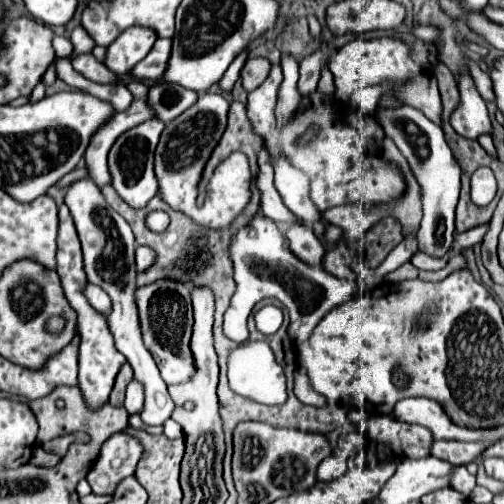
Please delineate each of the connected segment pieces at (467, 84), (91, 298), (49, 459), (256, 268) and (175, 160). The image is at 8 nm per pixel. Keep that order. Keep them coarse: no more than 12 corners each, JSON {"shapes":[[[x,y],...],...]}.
{"shapes":[[[469,75],[461,77],[461,101],[449,117],[467,139],[491,133],[485,101]],[[93,283],[85,285],[85,299],[97,311],[107,313],[101,307],[101,291]],[[41,447],[33,451],[29,459],[33,465],[53,467],[59,457],[43,451]],[[255,213],[231,235],[237,289],[223,333],[248,339],[253,305],[274,297],[295,343],[357,281],[307,265],[273,219]],[[205,93],[165,125],[159,193],[189,217],[229,101]]]}

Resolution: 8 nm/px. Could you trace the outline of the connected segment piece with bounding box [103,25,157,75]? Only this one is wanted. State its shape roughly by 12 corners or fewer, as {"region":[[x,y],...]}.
{"region":[[125,29],[103,61],[129,73],[151,51],[155,29]]}

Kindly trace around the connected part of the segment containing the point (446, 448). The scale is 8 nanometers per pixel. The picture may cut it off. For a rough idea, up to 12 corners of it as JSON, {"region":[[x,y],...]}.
{"region":[[435,441],[431,455],[467,465],[485,451],[483,441]]}

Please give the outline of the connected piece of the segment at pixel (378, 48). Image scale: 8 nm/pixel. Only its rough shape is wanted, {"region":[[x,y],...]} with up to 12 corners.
{"region":[[355,37],[329,57],[335,97],[423,69],[405,43]]}

